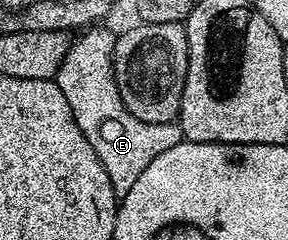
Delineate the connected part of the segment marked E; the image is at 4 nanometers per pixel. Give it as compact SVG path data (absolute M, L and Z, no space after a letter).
M103 28L84 29L72 41L53 81L59 85L61 92L65 92L65 100L69 100L69 108L73 108L77 128L81 128L81 132L85 132L85 140L93 144L93 152L97 152L97 160L101 160L101 168L105 168L109 184L113 184L116 195L121 196L133 188L133 180L138 180L152 160L157 160L161 152L184 141L184 137L183 130L175 122L149 124L145 120L137 120L137 116L125 108L125 100L121 100L115 79L116 35L99 29Z

